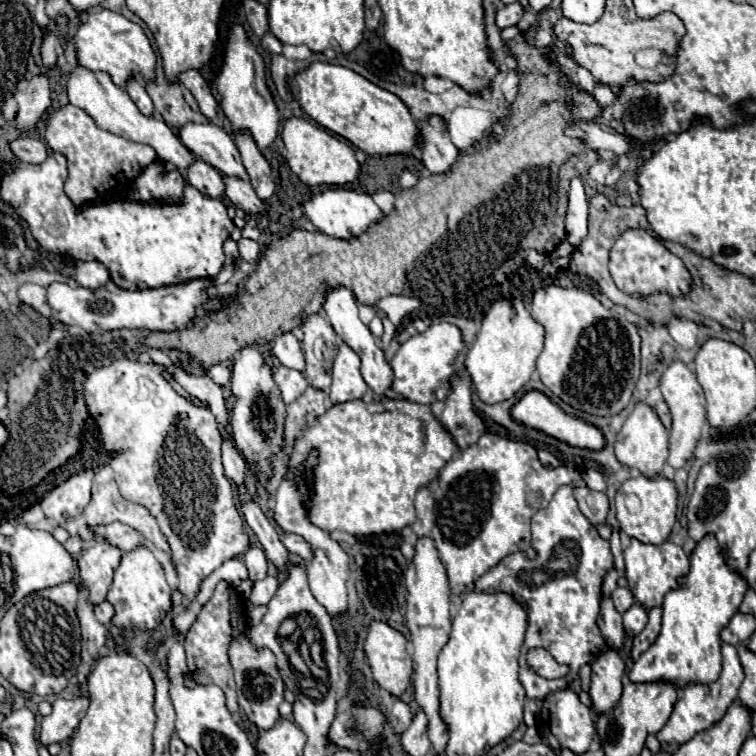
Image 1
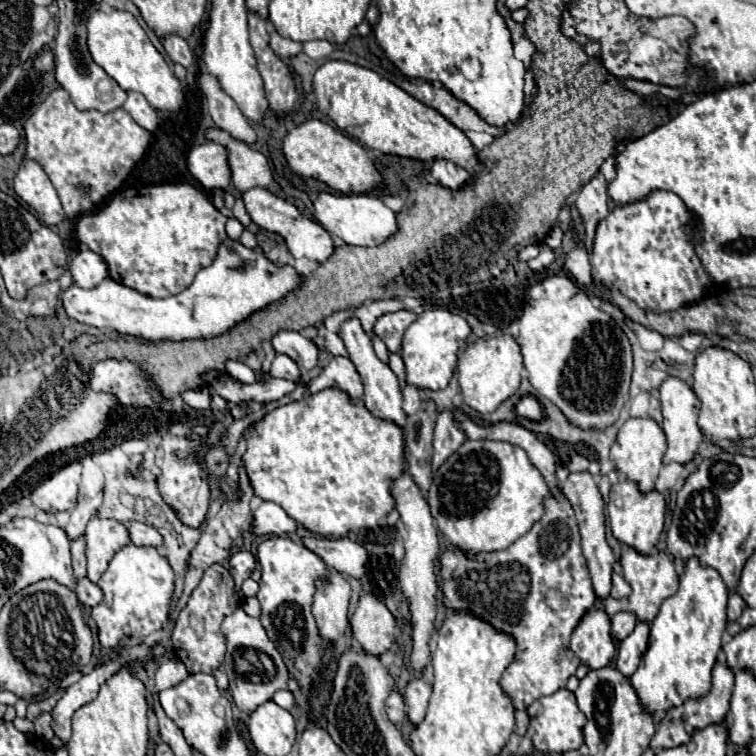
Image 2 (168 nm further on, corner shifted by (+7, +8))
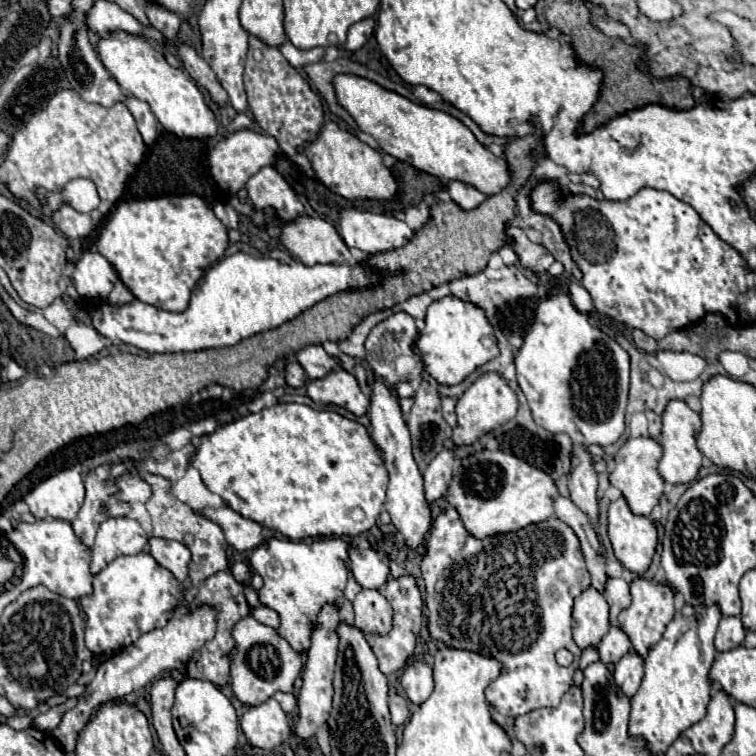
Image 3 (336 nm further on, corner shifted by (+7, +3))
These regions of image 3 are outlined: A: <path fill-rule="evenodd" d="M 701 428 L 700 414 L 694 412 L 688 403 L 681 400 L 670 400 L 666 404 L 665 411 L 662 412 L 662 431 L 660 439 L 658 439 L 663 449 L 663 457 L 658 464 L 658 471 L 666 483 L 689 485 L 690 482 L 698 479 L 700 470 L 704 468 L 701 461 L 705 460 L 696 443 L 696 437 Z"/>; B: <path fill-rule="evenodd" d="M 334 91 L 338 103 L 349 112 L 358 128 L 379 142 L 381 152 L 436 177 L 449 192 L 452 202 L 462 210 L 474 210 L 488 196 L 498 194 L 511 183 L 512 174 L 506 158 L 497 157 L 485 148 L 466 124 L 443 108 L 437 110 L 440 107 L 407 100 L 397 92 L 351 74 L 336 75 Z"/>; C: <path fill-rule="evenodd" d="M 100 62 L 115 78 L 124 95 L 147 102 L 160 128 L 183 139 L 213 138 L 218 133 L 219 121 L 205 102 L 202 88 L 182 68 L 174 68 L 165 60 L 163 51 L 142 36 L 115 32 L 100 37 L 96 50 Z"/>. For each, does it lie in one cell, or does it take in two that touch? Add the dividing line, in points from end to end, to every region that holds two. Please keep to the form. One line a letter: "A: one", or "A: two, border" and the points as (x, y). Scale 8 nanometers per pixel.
A: one
B: two, border (442, 182), (446, 180), (463, 181), (488, 195)
C: one

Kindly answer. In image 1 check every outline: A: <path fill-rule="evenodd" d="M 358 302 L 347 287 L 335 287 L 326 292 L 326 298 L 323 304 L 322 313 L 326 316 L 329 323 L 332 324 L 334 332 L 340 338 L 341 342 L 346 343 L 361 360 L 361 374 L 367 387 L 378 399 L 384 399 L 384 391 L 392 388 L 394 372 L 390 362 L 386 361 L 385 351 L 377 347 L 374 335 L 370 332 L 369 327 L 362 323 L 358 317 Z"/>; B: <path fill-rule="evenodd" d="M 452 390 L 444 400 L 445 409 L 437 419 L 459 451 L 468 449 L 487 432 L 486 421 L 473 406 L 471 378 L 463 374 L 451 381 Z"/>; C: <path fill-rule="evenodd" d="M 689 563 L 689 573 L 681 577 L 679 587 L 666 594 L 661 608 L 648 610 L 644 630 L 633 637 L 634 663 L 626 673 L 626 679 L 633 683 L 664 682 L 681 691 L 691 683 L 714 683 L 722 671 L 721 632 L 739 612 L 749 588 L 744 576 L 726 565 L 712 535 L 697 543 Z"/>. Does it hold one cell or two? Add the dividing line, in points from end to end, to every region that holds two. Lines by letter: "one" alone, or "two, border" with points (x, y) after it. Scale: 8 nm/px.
A: one
B: one
C: two, border (661, 607), (660, 630), (657, 637), (634, 662)

